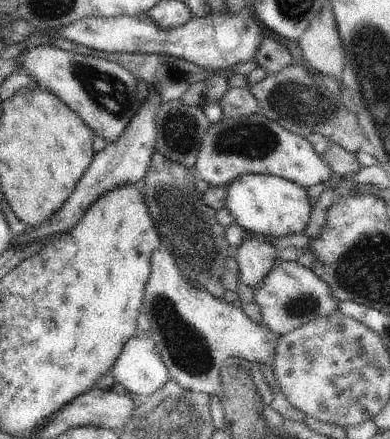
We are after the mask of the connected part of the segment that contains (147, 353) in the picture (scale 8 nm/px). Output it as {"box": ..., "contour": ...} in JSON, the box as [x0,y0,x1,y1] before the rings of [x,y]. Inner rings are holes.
{"box":[109,334,168,397],"contour":[[[134,334],[122,348],[117,360],[112,364],[109,372],[114,378],[114,382],[119,382],[125,386],[127,392],[135,393],[144,397],[148,397],[156,390],[159,390],[168,378],[165,364],[162,363],[161,357],[158,355],[157,349],[154,347],[154,342],[149,334]]]}

